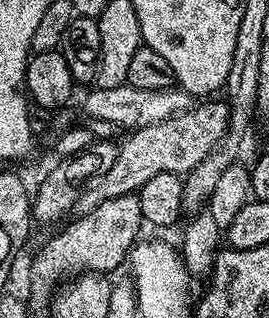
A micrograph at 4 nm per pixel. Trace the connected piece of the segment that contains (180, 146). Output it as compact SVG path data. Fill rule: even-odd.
M218 100L203 101L206 102L203 106L191 105L183 114L160 120L160 124L152 124L148 128L127 133L126 143L118 146L116 160L112 160L112 168L95 174L81 187L74 202L73 213L81 216L104 204L104 200L116 200L116 196L135 193L159 172L172 172L179 176L189 174L192 168L196 168L196 164L200 164L200 160L204 160L213 150L218 149L229 131L230 107L225 101L214 101Z

